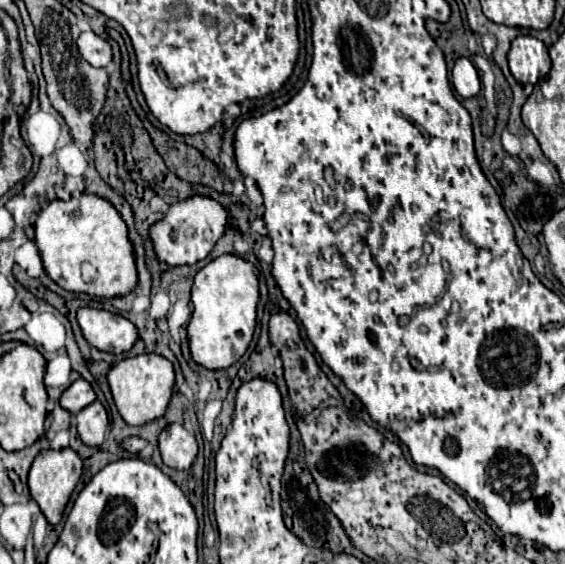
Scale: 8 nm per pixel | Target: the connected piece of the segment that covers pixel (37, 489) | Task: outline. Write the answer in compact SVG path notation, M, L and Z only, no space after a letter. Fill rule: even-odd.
M72 448L40 450L38 456L34 458L30 474L28 474L28 486L30 486L32 498L38 502L38 506L42 508L42 512L50 524L58 524L62 520L64 508L74 492L74 486L80 480L80 474L82 474L82 458Z

